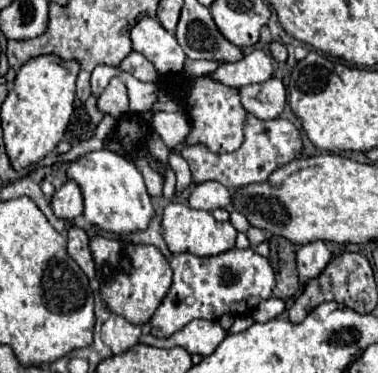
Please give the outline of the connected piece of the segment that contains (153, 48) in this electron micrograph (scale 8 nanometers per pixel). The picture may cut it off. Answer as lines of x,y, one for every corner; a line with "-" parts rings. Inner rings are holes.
145,17
131,29
133,51
145,55
161,75
179,73
185,65
185,53
177,39
161,27
157,19

